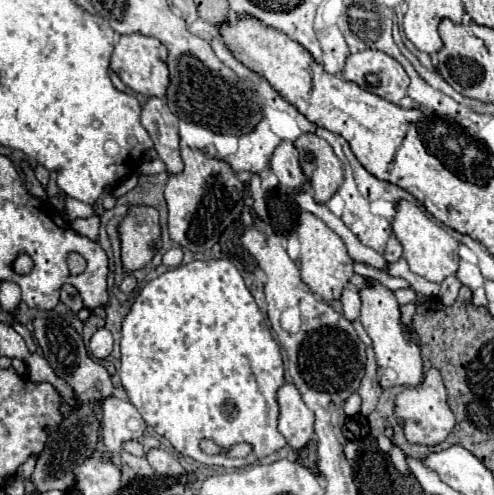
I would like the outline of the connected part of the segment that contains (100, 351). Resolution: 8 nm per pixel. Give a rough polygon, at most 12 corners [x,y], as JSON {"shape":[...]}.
{"shape":[[100,328],[90,340],[90,352],[98,360],[110,356],[112,334]]}

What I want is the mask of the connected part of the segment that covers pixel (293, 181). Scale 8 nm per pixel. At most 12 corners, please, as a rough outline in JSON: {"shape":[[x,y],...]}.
{"shape":[[290,140],[280,142],[270,166],[288,190],[306,182],[298,150]]}

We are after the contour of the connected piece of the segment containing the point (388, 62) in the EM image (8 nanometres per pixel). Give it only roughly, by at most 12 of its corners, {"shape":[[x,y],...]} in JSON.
{"shape":[[380,50],[350,54],[344,80],[392,102],[410,84],[402,64]]}

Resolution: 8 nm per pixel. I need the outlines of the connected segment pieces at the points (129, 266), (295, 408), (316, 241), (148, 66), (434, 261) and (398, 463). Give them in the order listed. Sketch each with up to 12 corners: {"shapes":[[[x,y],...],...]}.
{"shapes":[[[134,206],[120,224],[126,272],[162,248],[158,210]],[[294,384],[278,390],[278,430],[302,450],[314,434],[314,412]],[[302,212],[300,274],[322,300],[354,276],[344,242]],[[120,36],[110,68],[134,92],[164,96],[166,48]],[[416,204],[392,222],[414,274],[440,284],[458,272],[460,242]],[[394,444],[389,454],[392,463],[405,476],[411,474],[405,455]]]}

